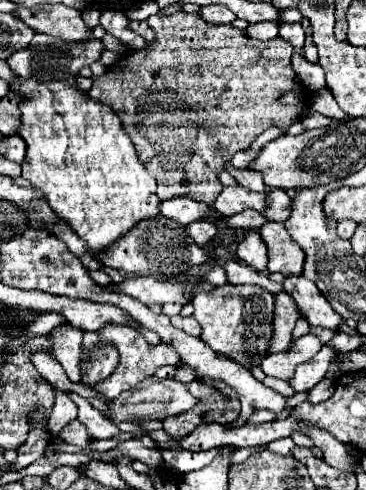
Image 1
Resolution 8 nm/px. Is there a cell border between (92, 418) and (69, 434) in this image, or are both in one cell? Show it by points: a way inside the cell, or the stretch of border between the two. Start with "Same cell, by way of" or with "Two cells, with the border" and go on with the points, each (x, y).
Two cells, with the border (77, 420), (81, 421), (84, 424), (84, 427), (86, 427), (87, 432), (93, 438)

